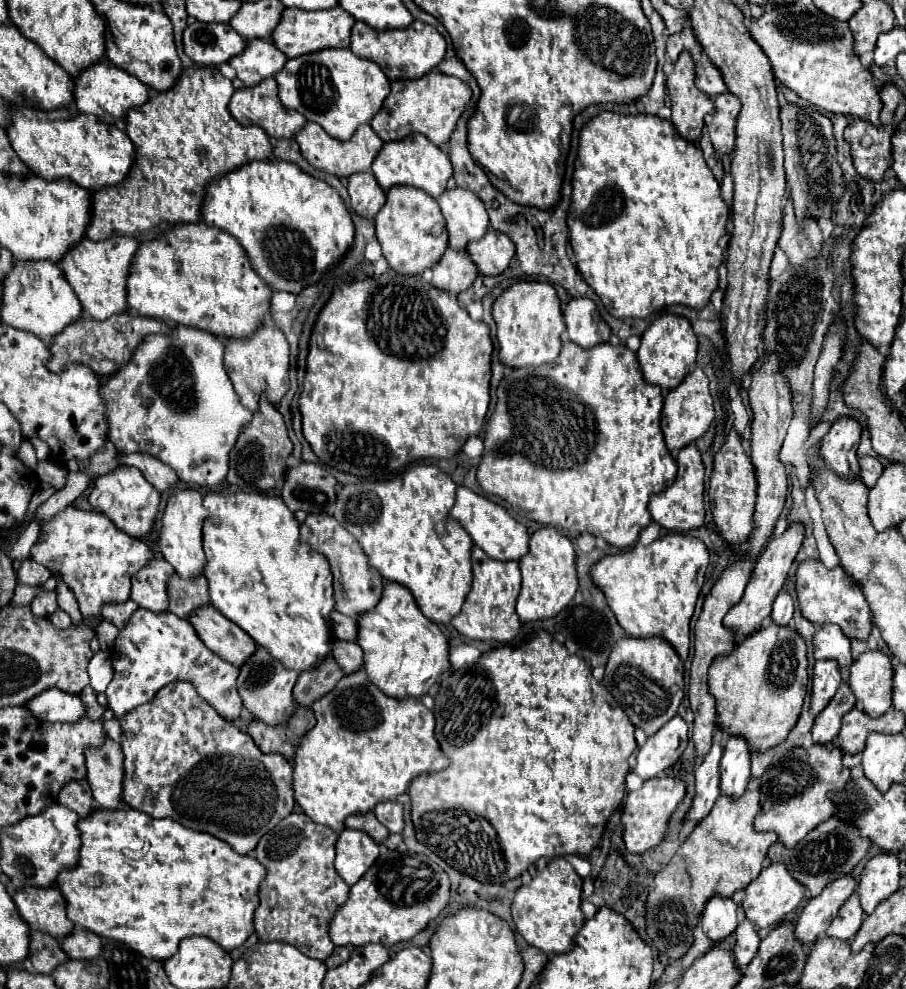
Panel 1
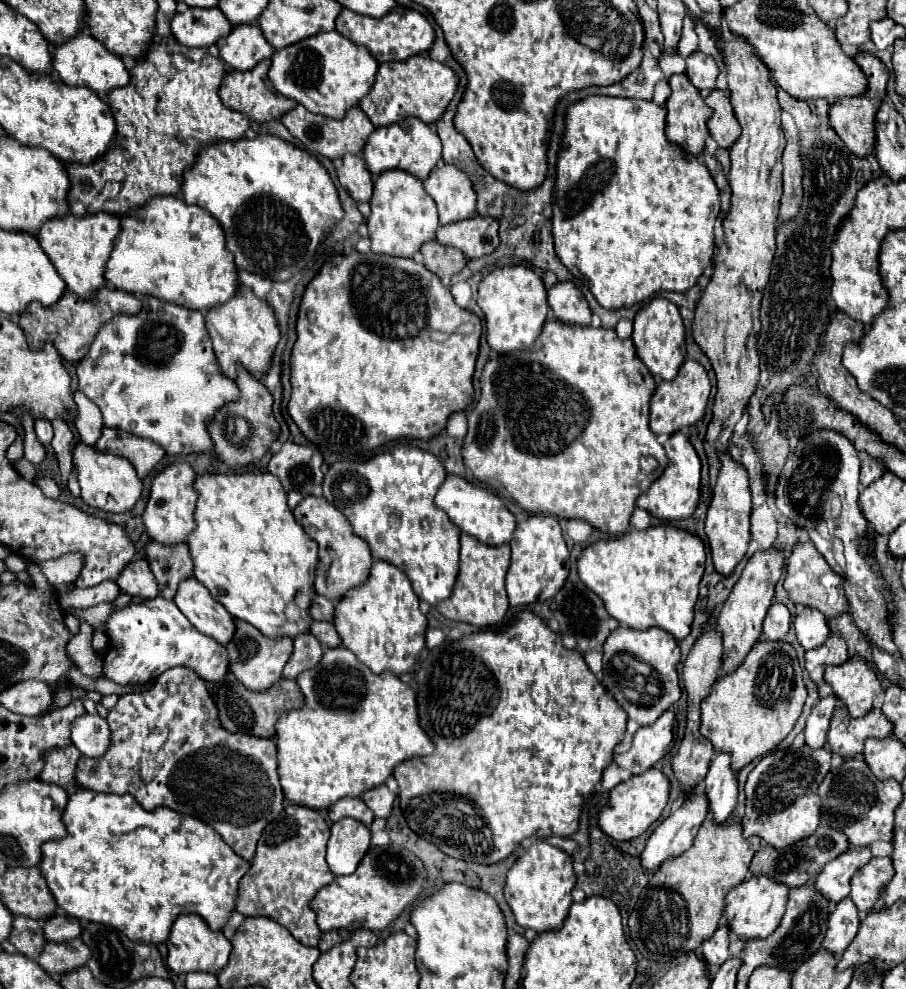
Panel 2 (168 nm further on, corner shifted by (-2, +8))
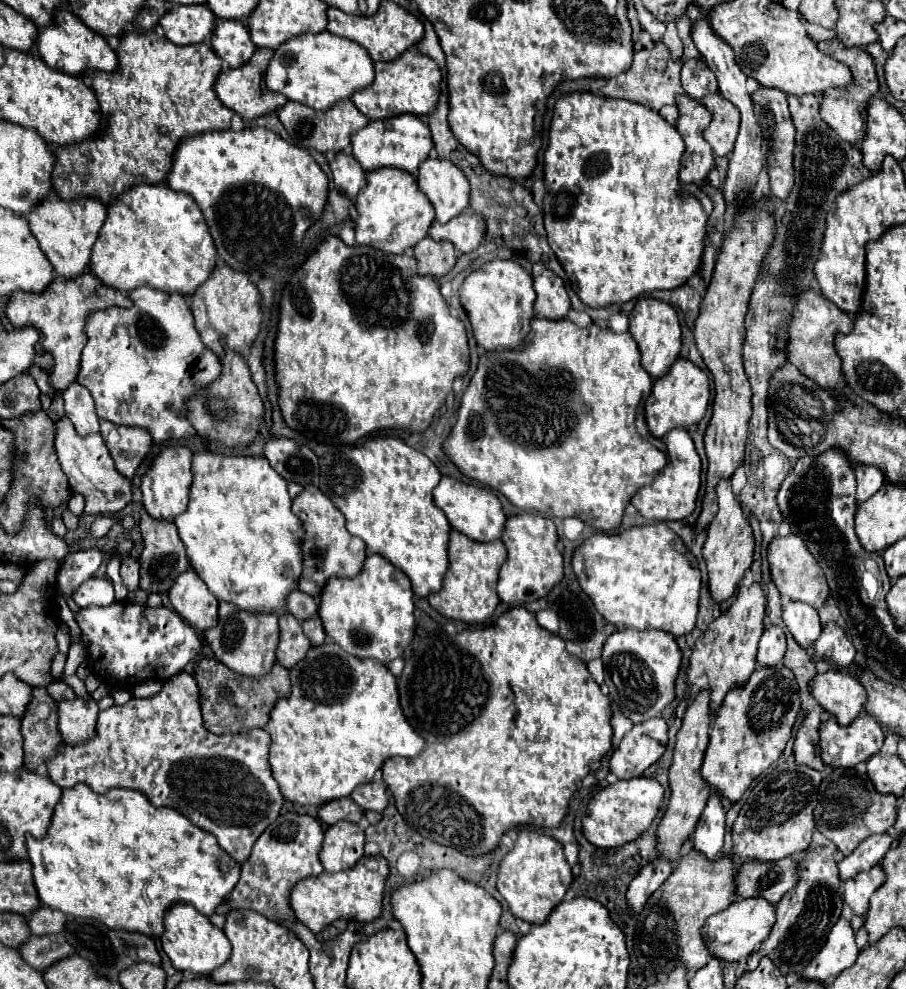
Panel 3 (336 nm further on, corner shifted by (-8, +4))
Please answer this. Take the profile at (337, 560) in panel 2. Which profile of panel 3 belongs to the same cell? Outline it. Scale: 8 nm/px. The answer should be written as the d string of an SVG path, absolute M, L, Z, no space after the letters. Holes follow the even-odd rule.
M304 487L304 491L292 501L292 511L298 515L304 537L302 537L302 575L298 579L298 589L318 597L320 589L330 577L354 577L360 573L366 559L366 547L362 539L350 535L344 527L344 515L330 503L330 499L316 487Z

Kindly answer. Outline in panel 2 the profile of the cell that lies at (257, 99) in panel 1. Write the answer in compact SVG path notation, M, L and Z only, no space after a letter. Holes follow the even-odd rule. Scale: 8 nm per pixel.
M264 59L260 61L254 69L250 71L232 71L224 77L222 85L220 85L220 99L222 103L228 107L228 109L234 109L234 111L240 111L244 115L248 115L250 119L258 121L258 123L264 123L264 121L276 121L276 119L282 119L284 113L292 111L296 107L296 103L284 95L280 95L278 91L274 91L270 79L268 79L268 67L270 67L270 59Z

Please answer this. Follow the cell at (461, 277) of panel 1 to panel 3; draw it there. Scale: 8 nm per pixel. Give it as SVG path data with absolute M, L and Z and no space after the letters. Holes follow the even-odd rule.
M426 237L414 247L414 257L418 261L416 271L420 275L442 277L456 263L456 249L450 241L434 241L434 239Z

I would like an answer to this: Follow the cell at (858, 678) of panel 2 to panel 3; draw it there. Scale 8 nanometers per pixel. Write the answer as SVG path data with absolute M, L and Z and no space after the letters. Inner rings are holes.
M828 669L812 677L808 689L818 705L832 713L840 725L848 725L858 715L864 715L862 705L866 701L866 691L854 675Z

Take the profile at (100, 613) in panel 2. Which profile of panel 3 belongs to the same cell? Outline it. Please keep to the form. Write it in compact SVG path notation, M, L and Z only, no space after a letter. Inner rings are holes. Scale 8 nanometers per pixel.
M140 509L138 525L140 525L140 531L142 531L142 541L144 541L144 551L140 555L140 565L132 557L124 557L122 565L120 565L120 577L122 577L124 585L128 587L128 591L136 591L138 581L140 581L140 589L144 589L146 593L166 595L170 585L174 583L174 579L180 573L184 573L186 569L190 569L186 549L184 549L180 537L178 537L178 531L176 531L174 523L154 519L144 509Z

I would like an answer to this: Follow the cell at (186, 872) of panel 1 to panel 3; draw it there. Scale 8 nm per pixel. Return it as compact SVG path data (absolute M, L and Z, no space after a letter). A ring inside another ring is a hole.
M76 783L70 789L62 789L46 835L42 839L26 839L26 849L38 899L46 907L102 921L110 929L118 927L150 937L162 935L164 911L174 901L192 903L202 915L210 917L240 877L240 865L222 851L214 835L202 831L174 809L154 807L140 791L122 787L94 793L88 785Z

